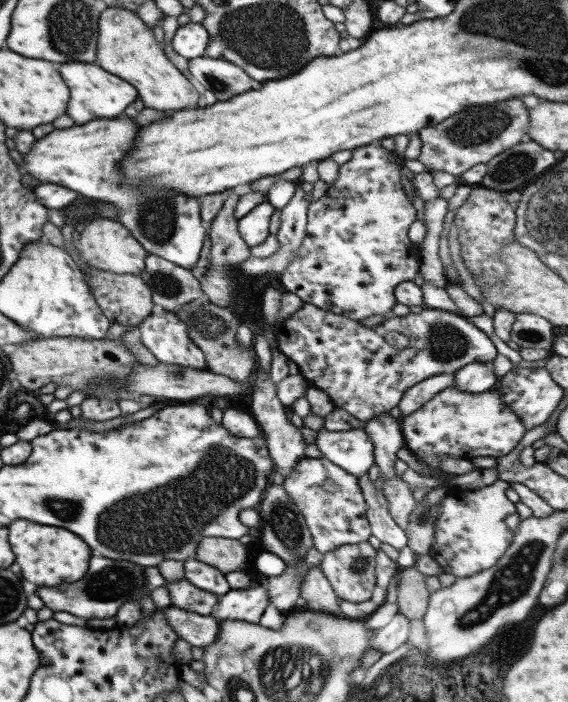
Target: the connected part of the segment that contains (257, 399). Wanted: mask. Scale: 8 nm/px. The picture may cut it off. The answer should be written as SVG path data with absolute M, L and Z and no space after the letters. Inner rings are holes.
M261 367L256 368L256 378L252 382L253 392L252 392L252 402L251 402L251 413L253 417L260 424L264 436L266 436L267 447L275 462L275 472L282 473L284 478L290 476L290 472L294 470L294 465L306 456L305 448L306 444L302 433L300 433L300 428L296 427L290 421L289 408L280 402L277 397L277 388L275 387L270 373L262 371Z

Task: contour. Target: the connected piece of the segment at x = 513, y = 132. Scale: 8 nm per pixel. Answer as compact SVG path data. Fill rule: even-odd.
M514 98L500 104L486 104L476 108L464 110L436 126L424 128L417 133L421 139L421 153L418 160L424 164L426 170L431 173L449 172L454 176L464 174L476 164L487 163L498 154L502 154L504 150L522 142L522 138L526 136L530 118L528 118L528 108L524 106L522 100ZM500 112L508 116L508 126L502 124L504 130L500 128Z

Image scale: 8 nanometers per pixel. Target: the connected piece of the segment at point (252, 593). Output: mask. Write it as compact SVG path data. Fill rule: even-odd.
M256 583L247 589L232 590L219 597L212 616L218 620L243 620L258 624L262 613L270 605L265 583Z

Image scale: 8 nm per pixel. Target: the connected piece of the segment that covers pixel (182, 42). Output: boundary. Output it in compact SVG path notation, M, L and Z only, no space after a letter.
M189 23L178 28L172 39L172 46L174 52L190 61L205 57L209 40L208 32L202 24Z

